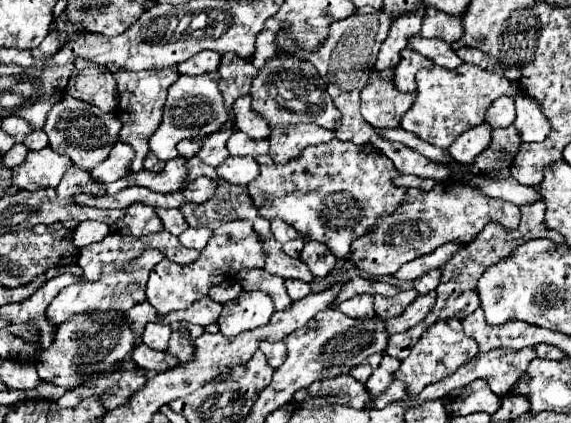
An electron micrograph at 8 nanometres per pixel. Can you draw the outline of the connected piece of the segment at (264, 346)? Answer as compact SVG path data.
M262 341L258 349L266 355L268 363L270 363L274 369L276 369L278 365L282 365L282 361L286 359L286 345L284 345L282 341L280 341L280 343L268 343L268 341Z

